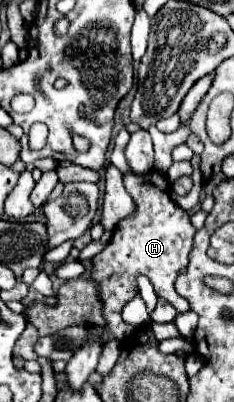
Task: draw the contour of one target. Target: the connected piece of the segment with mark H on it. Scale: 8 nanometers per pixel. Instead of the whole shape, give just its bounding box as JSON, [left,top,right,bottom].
[89,171,197,341]

